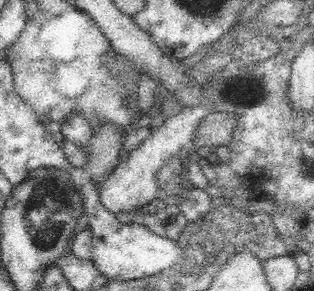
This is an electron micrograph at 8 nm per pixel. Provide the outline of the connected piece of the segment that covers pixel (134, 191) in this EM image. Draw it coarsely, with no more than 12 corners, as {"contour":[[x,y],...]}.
{"contour":[[182,107],[117,164],[97,190],[105,211],[151,204],[155,178],[209,111]]}

